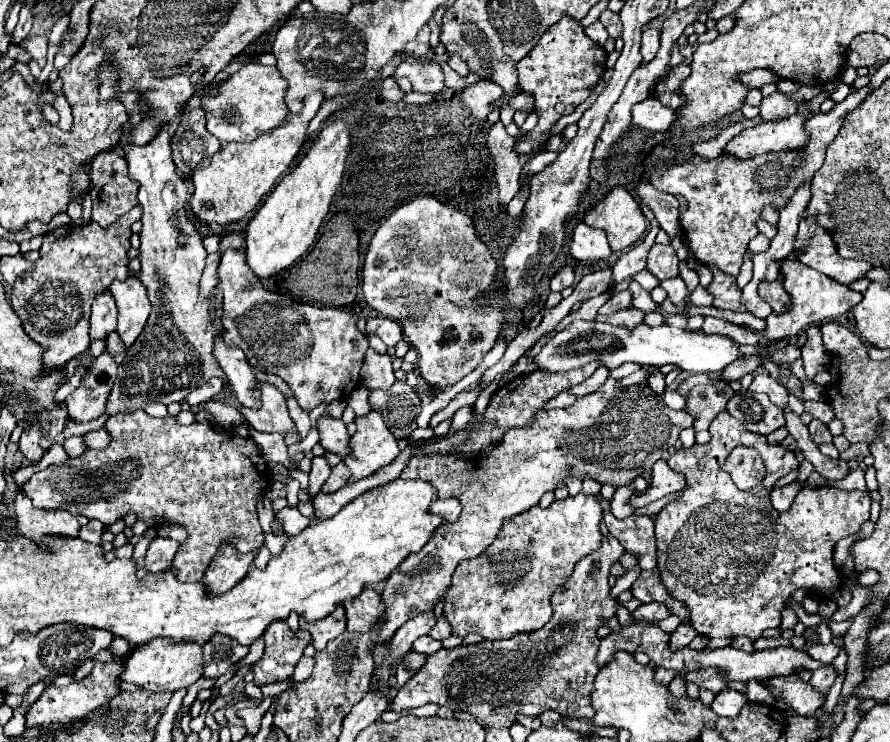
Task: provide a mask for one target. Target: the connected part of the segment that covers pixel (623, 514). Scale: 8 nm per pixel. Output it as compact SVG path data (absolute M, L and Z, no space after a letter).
M629 486L619 487L615 494L613 494L611 512L613 512L613 516L617 516L617 518L627 518L627 516L635 514L635 508L629 504L629 498L633 494L633 491L628 487Z

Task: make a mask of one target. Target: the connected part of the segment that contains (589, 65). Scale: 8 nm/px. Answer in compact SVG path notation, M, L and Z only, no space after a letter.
M563 16L557 24L547 28L537 46L517 64L519 90L535 98L535 112L539 116L537 128L533 128L523 142L515 144L517 152L527 154L549 138L549 130L553 128L553 124L561 116L571 114L575 106L579 106L589 96L589 86L595 84L605 70L605 60L607 52L585 34L585 28L579 20Z

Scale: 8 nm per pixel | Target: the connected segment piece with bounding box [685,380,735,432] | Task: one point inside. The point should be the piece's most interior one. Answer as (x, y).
(704, 403)

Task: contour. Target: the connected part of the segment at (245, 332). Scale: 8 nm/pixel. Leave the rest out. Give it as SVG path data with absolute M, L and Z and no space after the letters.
M225 250L217 270L219 282L213 292L223 294L223 340L243 348L247 360L263 372L283 378L305 412L311 412L321 402L345 400L359 386L363 352L369 346L355 328L355 316L339 308L301 304L289 296L265 290L245 264L241 250Z

